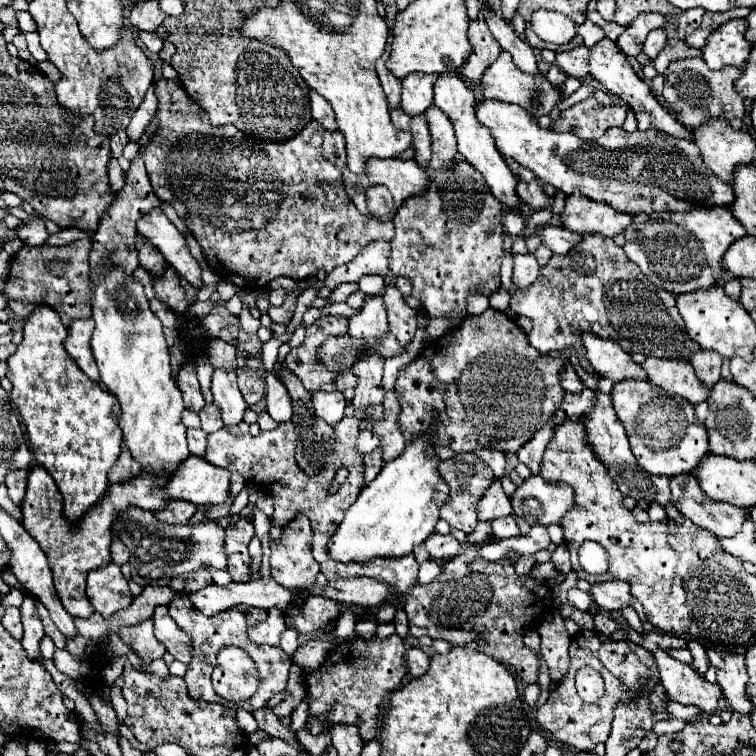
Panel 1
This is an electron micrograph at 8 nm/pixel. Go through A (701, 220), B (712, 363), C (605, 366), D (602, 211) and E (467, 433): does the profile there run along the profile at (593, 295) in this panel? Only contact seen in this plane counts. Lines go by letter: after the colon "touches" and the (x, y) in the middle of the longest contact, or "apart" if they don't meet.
A: touches (646, 275)
B: touches (694, 354)
C: touches (606, 339)
D: touches (598, 234)
E: touches (536, 348)

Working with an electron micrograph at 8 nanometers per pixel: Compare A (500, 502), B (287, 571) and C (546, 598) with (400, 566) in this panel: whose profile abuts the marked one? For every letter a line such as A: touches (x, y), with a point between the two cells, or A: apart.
A: apart
B: touches (312, 535)
C: touches (407, 591)

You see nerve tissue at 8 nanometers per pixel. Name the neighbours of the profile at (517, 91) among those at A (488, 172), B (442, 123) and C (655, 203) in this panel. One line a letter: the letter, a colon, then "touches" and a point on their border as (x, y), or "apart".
A: touches (465, 84)
B: apart
C: touches (515, 103)

